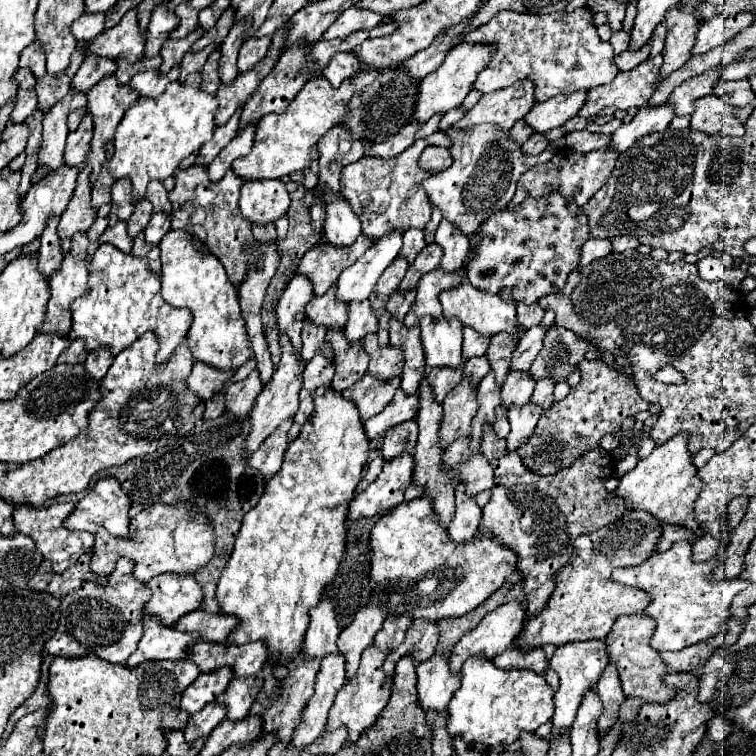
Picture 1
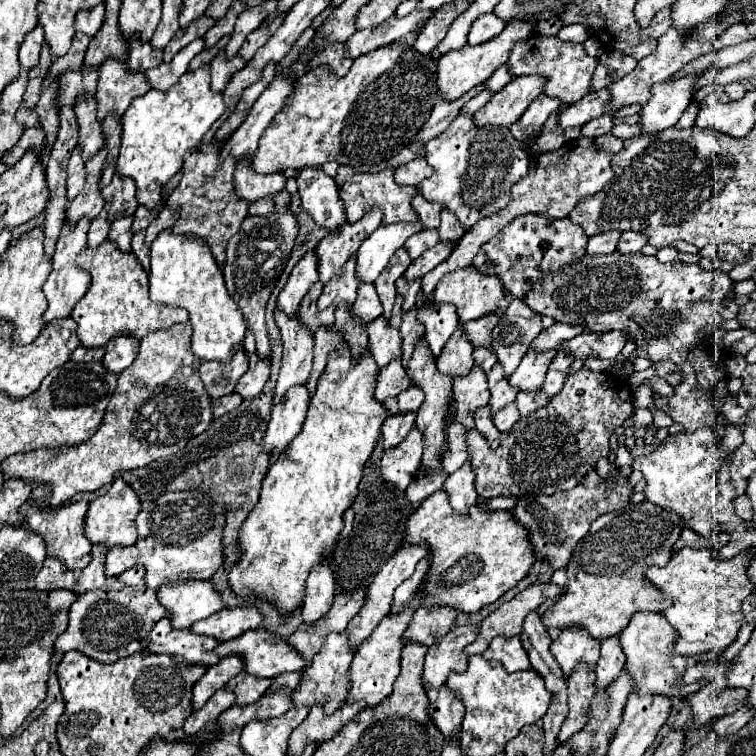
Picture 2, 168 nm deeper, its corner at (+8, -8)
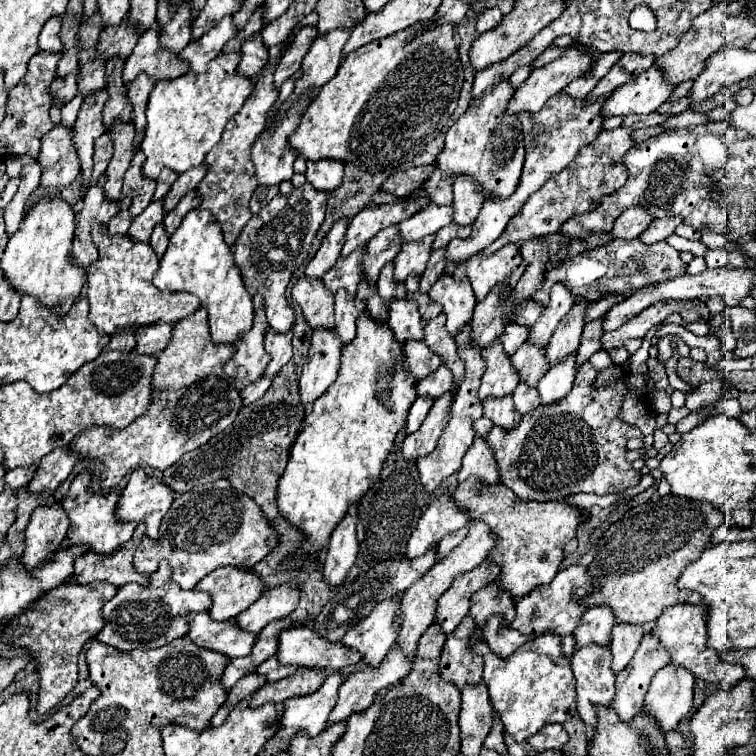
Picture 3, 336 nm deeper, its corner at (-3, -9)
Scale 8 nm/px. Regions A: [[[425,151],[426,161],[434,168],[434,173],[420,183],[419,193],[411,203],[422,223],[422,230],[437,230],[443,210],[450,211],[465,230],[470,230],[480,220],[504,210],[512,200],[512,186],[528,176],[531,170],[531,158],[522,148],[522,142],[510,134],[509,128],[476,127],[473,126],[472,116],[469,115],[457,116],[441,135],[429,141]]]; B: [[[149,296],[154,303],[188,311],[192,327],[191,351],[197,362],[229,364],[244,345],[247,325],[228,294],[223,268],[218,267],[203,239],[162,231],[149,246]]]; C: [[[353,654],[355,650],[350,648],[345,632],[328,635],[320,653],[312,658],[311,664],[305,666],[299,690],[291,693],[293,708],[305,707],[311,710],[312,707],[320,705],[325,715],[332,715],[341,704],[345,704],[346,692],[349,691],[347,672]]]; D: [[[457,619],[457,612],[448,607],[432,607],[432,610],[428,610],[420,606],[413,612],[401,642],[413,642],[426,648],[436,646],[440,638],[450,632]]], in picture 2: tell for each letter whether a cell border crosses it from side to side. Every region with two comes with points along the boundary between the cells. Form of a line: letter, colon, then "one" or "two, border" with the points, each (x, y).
A: two, border (419, 191), (427, 200), (438, 203), (443, 209)
B: one
C: one
D: one

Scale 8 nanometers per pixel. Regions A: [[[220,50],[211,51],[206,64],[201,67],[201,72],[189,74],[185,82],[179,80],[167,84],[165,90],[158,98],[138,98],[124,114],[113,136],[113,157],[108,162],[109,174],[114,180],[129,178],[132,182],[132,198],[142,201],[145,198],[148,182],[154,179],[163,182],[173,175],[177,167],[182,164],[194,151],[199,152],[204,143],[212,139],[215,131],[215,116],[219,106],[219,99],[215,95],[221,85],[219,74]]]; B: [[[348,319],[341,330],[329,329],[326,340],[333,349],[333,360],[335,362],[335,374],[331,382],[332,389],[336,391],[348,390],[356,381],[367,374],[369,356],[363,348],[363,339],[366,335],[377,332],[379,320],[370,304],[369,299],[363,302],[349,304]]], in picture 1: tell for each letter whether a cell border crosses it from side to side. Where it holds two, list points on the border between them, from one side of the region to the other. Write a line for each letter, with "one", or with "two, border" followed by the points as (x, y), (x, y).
A: two, border (201, 72), (200, 87), (214, 94)
B: two, border (343, 327), (344, 336), (349, 341), (362, 340)

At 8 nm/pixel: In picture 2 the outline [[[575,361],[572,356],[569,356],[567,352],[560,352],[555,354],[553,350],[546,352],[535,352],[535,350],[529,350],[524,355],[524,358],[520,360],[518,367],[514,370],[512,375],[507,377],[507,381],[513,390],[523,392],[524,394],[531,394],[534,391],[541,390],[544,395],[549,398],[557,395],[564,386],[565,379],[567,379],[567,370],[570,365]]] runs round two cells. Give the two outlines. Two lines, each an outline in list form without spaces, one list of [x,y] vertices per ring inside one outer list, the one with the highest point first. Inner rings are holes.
[[[529,350],[524,358],[520,360],[512,375],[507,377],[509,386],[513,387],[513,390],[518,390],[518,392],[524,394],[541,390],[548,367],[554,357],[555,352],[553,350],[546,352]]]
[[[567,352],[555,354],[551,365],[548,367],[544,383],[541,387],[541,391],[544,395],[552,398],[561,391],[564,386],[565,379],[567,379],[566,372],[573,361],[575,361],[575,359],[572,358],[572,356],[569,356]]]

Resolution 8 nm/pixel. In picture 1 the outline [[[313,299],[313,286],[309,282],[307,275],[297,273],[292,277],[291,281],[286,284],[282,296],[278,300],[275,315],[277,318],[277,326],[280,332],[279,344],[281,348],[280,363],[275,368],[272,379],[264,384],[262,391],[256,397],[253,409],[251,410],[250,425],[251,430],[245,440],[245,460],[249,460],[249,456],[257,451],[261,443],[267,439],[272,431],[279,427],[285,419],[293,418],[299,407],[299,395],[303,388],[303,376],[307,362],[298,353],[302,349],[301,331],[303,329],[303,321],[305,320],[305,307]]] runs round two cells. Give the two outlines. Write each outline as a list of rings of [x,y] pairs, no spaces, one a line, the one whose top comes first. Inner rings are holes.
[[[297,273],[286,284],[278,300],[275,315],[278,330],[292,342],[293,350],[301,352],[301,331],[305,320],[305,307],[313,299],[313,286],[307,275]]]
[[[279,334],[279,344],[281,348],[280,363],[275,368],[272,379],[264,384],[251,410],[251,430],[245,440],[245,447],[242,448],[245,451],[245,460],[247,461],[249,456],[255,453],[261,443],[267,439],[268,435],[272,434],[276,427],[279,427],[280,423],[283,423],[285,419],[293,418],[299,407],[299,395],[301,388],[303,388],[303,376],[307,362],[298,352],[293,350],[292,342],[289,342],[286,334]]]

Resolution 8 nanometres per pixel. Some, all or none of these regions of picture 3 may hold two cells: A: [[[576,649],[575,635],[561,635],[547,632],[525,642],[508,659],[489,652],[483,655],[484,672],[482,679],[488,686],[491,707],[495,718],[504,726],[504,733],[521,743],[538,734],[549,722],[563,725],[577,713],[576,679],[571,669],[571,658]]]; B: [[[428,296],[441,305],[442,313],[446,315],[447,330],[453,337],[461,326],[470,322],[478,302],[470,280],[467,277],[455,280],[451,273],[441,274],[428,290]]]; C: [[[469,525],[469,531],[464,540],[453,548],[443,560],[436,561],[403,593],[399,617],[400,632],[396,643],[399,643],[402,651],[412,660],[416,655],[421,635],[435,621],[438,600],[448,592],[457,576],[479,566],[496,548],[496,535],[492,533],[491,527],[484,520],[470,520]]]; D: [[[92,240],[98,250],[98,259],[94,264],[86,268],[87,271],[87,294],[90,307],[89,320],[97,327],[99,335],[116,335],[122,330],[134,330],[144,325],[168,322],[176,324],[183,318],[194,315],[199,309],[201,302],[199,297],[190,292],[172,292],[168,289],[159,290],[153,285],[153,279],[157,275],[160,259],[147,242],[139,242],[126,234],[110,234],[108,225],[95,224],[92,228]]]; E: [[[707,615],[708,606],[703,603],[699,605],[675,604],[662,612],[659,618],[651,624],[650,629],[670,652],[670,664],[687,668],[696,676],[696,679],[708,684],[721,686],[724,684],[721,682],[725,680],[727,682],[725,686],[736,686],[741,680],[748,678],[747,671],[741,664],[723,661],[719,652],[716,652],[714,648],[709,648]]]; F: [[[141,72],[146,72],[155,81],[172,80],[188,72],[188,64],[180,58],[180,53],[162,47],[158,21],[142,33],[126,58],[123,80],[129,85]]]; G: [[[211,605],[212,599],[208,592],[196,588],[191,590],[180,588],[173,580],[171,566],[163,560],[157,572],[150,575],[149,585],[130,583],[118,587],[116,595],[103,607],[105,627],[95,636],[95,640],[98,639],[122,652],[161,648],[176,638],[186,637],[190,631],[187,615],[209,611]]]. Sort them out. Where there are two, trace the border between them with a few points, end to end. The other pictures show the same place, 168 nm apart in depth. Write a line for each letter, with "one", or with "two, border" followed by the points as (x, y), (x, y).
A: one
B: one
C: one
D: one
E: one
F: one
G: one

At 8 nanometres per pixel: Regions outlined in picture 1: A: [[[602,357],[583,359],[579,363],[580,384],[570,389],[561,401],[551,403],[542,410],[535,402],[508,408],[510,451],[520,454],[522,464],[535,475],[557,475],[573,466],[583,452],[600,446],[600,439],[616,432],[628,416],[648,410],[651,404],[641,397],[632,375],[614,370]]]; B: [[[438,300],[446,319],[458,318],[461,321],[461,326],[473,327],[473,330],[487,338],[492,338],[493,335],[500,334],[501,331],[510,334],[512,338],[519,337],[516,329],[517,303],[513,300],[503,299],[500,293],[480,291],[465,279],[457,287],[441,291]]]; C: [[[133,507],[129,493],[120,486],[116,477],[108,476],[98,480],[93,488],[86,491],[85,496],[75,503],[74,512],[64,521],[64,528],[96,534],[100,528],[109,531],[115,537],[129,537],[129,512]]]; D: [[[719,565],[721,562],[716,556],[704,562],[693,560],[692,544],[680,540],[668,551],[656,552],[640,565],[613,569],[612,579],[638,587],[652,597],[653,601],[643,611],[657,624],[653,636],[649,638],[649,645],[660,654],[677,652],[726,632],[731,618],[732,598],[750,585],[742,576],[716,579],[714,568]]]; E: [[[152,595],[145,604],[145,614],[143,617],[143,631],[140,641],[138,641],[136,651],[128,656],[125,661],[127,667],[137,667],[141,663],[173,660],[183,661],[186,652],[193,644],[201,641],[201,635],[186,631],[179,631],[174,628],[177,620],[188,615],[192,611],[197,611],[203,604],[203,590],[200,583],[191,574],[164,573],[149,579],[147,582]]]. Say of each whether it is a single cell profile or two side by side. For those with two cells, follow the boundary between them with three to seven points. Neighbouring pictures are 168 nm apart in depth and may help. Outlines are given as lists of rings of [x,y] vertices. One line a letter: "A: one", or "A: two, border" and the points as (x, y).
A: two, border (543, 410), (530, 436), (517, 450)
B: one
C: one
D: one
E: two, border (145, 614), (154, 615), (163, 623), (173, 626)

